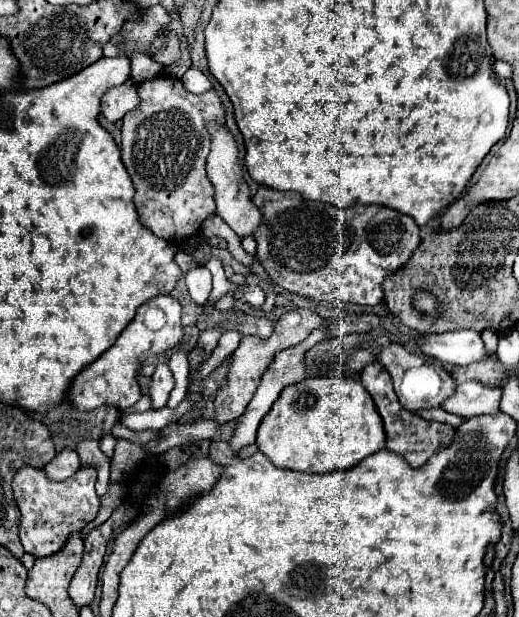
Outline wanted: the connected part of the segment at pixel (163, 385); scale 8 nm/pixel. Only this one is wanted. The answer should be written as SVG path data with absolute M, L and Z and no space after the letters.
M159 363L155 367L155 373L151 377L151 401L153 401L153 409L161 409L165 407L167 403L167 397L171 393L171 389L175 387L175 381L173 381L173 375L171 375L171 369L167 363Z

